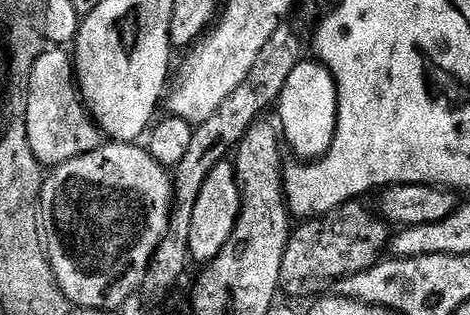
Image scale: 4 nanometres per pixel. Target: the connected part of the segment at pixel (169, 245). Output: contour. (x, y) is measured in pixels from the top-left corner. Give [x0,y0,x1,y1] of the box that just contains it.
[142,22,305,296]

